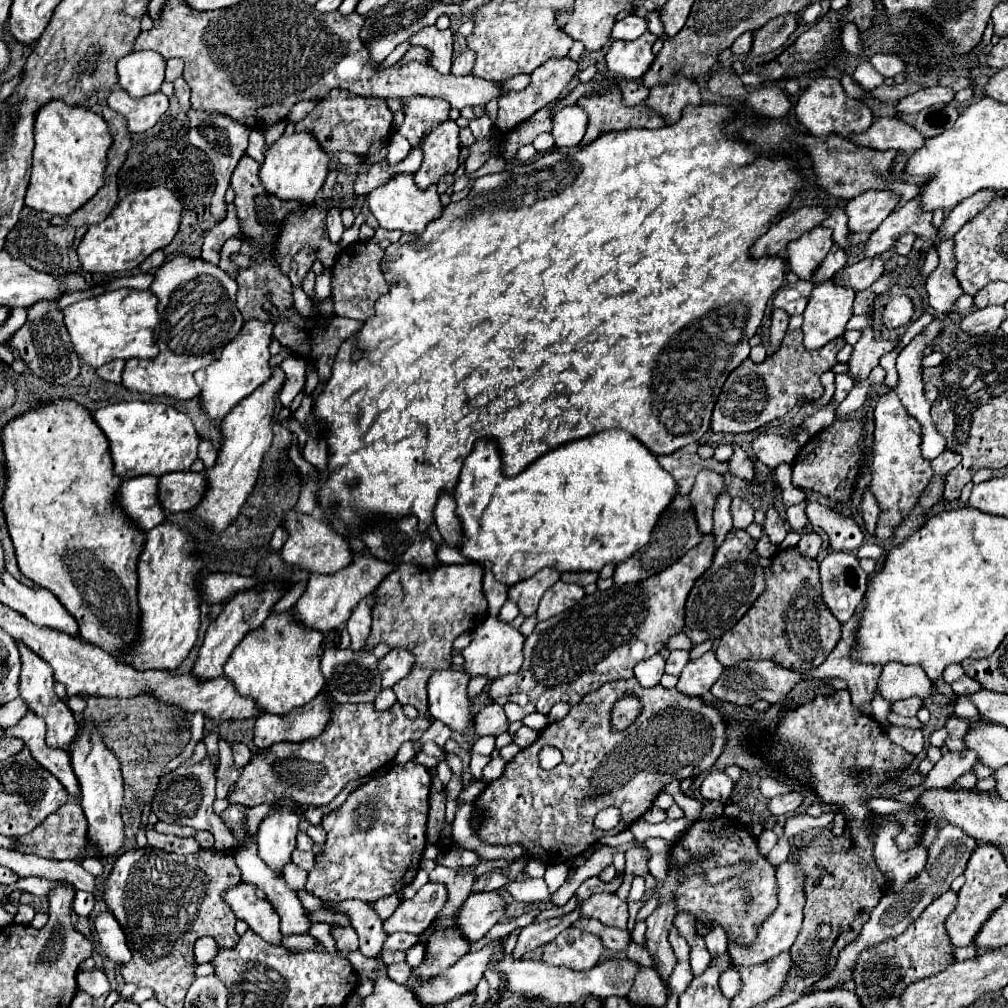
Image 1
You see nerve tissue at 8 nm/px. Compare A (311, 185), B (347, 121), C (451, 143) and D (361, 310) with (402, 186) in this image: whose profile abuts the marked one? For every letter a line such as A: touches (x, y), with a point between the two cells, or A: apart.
A: apart
B: apart
C: touches (417, 187)
D: touches (393, 230)

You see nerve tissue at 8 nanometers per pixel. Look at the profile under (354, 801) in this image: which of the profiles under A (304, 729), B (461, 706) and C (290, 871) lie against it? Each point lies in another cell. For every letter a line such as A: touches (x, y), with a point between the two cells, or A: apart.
A: apart
B: apart
C: touches (306, 880)

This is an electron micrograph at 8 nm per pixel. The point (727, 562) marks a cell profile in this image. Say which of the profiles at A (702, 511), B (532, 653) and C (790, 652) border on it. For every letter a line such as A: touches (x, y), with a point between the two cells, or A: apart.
A: apart
B: touches (692, 588)
C: touches (750, 608)

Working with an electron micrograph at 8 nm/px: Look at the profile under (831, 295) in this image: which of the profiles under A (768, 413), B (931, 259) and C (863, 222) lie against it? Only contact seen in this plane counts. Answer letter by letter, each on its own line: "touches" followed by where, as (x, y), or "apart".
A: touches (817, 347)
B: apart
C: apart

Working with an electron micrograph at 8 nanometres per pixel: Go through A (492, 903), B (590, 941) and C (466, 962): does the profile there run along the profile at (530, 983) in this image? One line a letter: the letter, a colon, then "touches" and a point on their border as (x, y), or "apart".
A: apart
B: touches (570, 967)
C: touches (492, 954)

